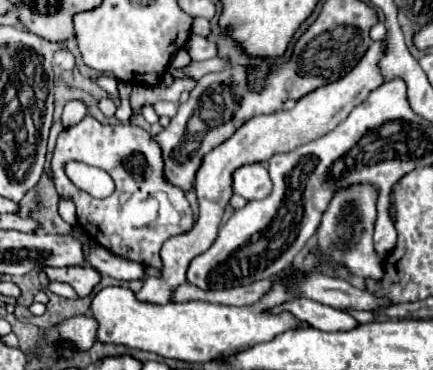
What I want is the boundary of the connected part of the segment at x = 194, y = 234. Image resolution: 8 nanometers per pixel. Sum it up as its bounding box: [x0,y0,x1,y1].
[136,41,386,303]

